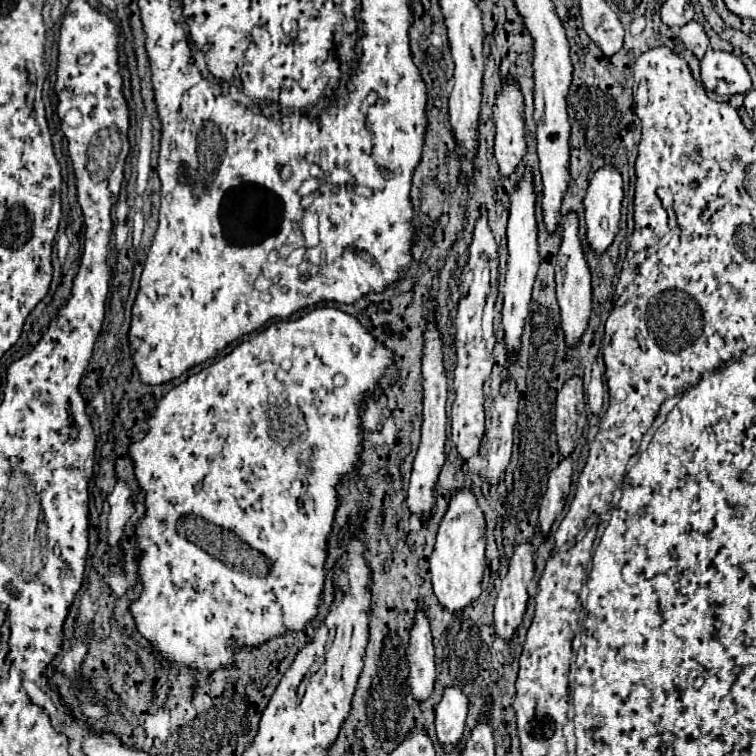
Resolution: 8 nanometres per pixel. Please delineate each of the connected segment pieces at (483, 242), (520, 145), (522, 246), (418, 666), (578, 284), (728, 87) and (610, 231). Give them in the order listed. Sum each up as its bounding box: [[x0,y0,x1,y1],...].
[[468,220,496,254],[494,78,524,174],[502,172,540,360],[406,608,436,700],[556,212,592,346],[700,48,752,94],[584,164,624,252]]

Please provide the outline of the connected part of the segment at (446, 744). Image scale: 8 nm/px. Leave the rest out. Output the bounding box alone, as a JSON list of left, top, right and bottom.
[436,688,468,752]

